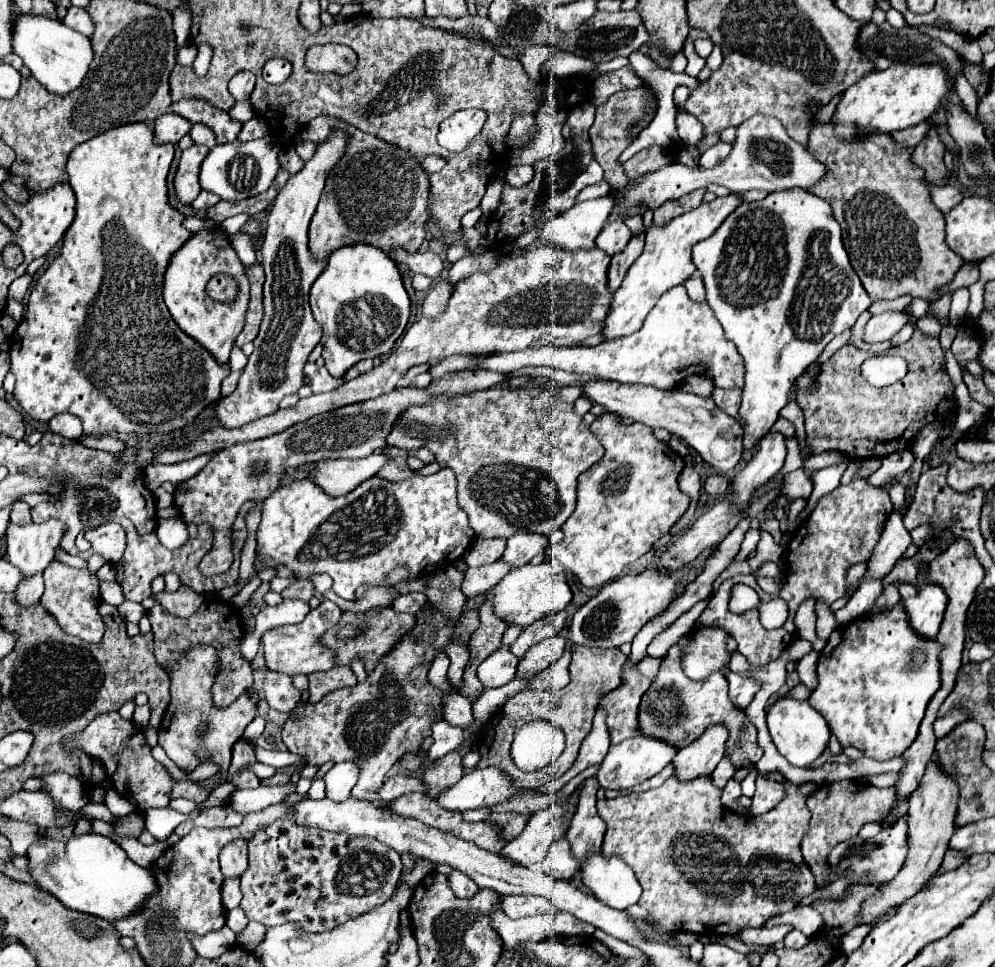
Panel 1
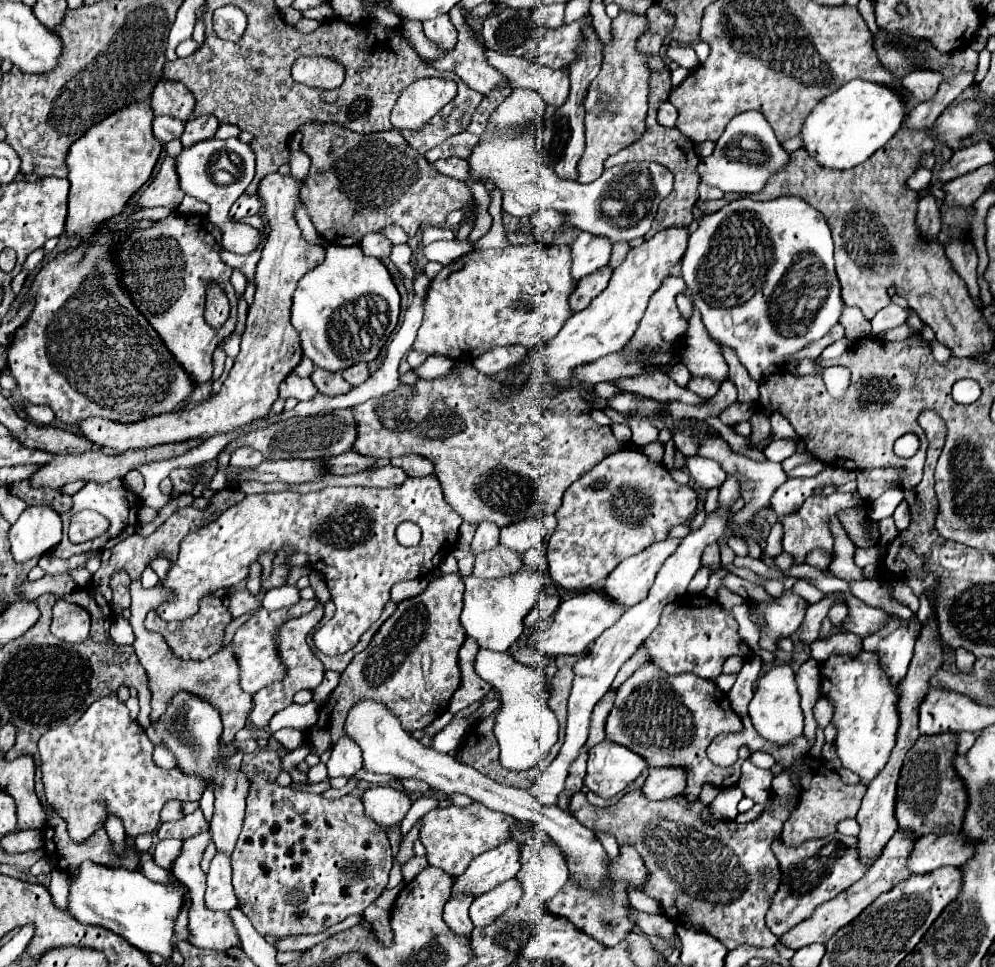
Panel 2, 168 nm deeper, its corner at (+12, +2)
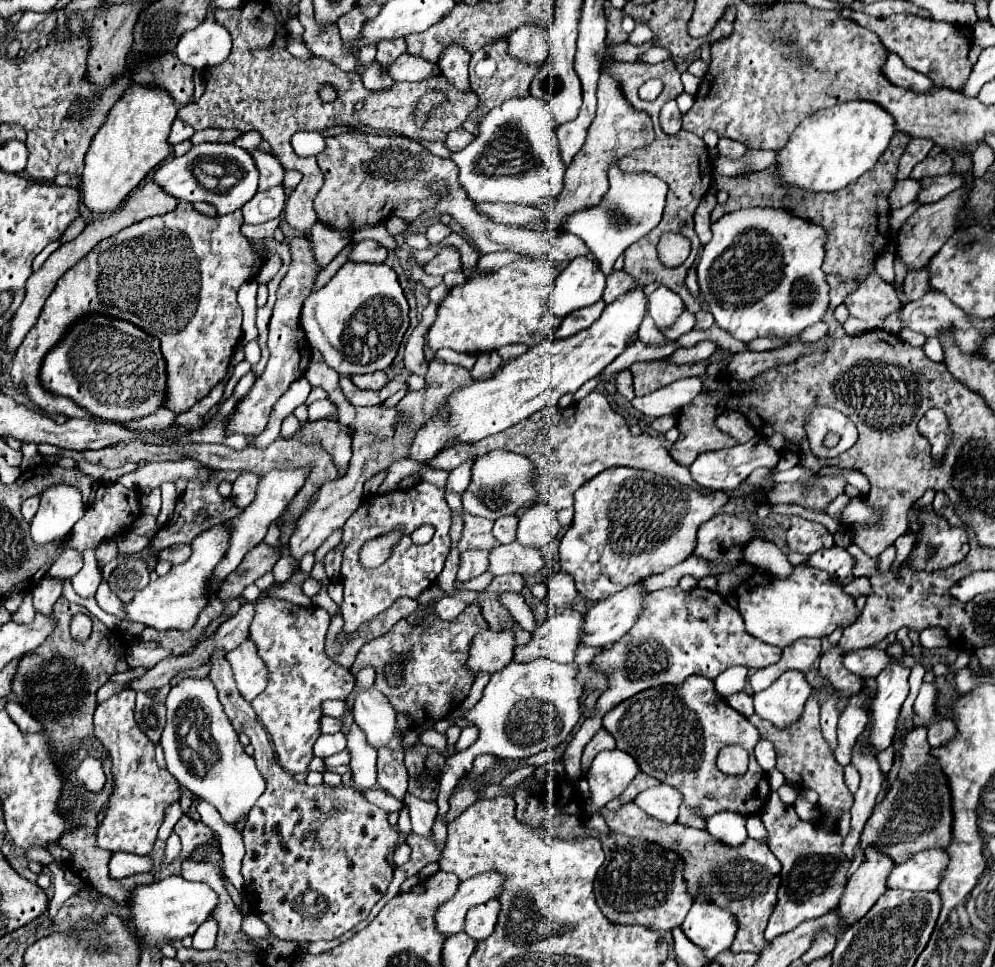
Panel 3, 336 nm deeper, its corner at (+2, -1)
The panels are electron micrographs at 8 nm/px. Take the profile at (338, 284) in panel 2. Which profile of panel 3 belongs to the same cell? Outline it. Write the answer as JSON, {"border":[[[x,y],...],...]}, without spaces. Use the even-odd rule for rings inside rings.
{"border":[[[348,261],[322,289],[306,297],[300,321],[310,345],[322,353],[322,359],[336,373],[374,373],[386,369],[396,357],[400,341],[408,329],[408,303],[394,269],[388,265]],[[380,301],[382,305],[378,305]],[[378,307],[382,307],[382,319],[376,319]],[[348,321],[374,321],[374,349],[352,333]]]}

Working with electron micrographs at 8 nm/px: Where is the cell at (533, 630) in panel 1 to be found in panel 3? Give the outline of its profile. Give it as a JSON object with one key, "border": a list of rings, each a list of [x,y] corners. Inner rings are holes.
{"border":[[[556,571],[550,577],[548,587],[550,587],[550,591],[548,591],[548,605],[550,607],[566,607],[578,595],[572,577],[568,573],[562,573],[562,571]]]}

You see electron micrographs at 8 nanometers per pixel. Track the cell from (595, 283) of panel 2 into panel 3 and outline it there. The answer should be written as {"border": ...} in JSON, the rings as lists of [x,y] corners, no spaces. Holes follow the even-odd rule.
{"border":[[[600,299],[600,301],[596,301],[590,307],[582,307],[582,309],[572,311],[570,315],[564,317],[562,325],[556,329],[556,335],[552,335],[552,337],[554,339],[566,339],[568,335],[574,335],[576,331],[582,331],[584,327],[590,327],[590,323],[600,317],[604,305],[606,305],[604,299]]]}

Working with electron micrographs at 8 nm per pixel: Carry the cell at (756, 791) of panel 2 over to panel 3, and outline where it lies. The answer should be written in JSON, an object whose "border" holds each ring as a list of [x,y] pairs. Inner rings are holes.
{"border":[[[760,739],[760,743],[756,745],[754,753],[756,753],[758,765],[760,765],[764,771],[774,769],[774,765],[776,765],[776,755],[774,755],[774,747],[772,747],[772,743],[770,743],[770,741]]]}

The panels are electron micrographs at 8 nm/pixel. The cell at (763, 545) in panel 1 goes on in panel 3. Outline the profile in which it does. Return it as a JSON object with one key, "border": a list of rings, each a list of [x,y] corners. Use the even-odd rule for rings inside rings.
{"border":[[[830,547],[824,551],[816,551],[814,555],[810,555],[806,559],[808,567],[816,567],[816,569],[824,569],[828,571],[832,577],[836,577],[838,581],[844,581],[848,575],[852,575],[856,559],[844,549],[844,547]]]}

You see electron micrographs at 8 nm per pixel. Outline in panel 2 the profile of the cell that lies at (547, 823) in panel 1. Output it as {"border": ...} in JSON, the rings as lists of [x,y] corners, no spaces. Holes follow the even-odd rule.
{"border":[[[508,838],[508,842],[500,844],[498,848],[488,850],[474,858],[466,872],[454,880],[452,892],[478,898],[490,892],[494,886],[516,878],[518,870],[520,870],[520,848],[512,838]]]}

